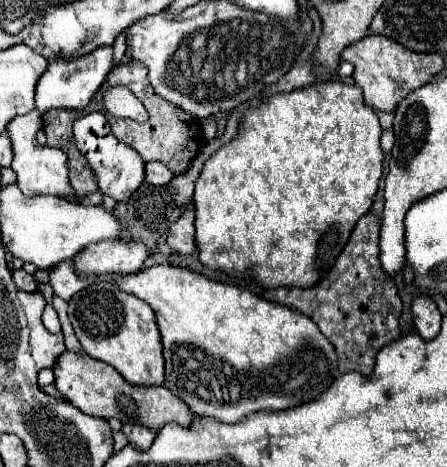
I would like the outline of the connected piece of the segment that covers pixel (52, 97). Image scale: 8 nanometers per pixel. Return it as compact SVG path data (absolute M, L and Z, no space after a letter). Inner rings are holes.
M100 46L98 50L82 56L82 58L52 58L46 74L38 80L36 86L36 110L44 114L44 110L64 108L64 110L84 110L84 106L98 92L108 72L112 70L112 46Z

